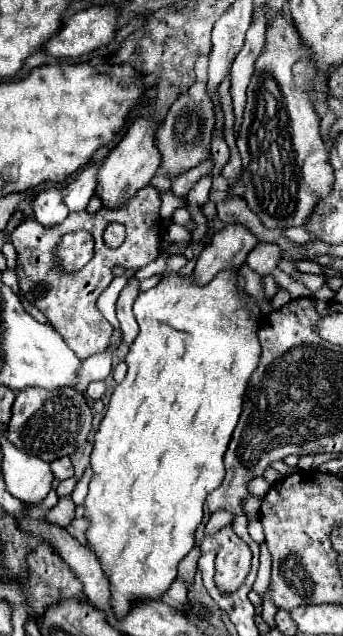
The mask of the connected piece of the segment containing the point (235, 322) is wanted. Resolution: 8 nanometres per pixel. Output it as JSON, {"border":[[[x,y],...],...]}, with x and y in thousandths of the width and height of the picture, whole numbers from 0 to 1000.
{"border":[[[647,425],[647,431],[636,431],[636,437],[624,437],[624,443],[606,443],[601,450],[577,450],[577,443],[566,443],[566,431],[554,431],[554,434],[531,434],[519,428],[478,431],[472,440],[449,453],[402,462],[402,469],[391,475],[391,497],[408,509],[408,525],[385,538],[379,553],[367,560],[373,588],[332,610],[309,654],[274,686],[274,708],[268,708],[262,736],[274,739],[280,748],[274,748],[274,758],[262,758],[262,770],[245,786],[245,796],[251,796],[245,811],[268,821],[251,836],[257,858],[286,871],[297,893],[309,896],[309,903],[321,909],[327,956],[332,956],[338,969],[362,969],[379,959],[379,950],[391,943],[466,940],[507,915],[519,884],[560,865],[566,836],[589,818],[595,786],[618,770],[630,770],[647,761],[647,752],[659,745],[653,742],[659,701],[665,701],[682,670],[694,667],[694,657],[706,651],[706,632],[711,632],[717,607],[729,601],[729,588],[752,579],[758,557],[764,557],[764,544],[752,538],[752,503],[735,497],[735,487],[729,487],[717,465],[711,465],[711,456],[694,453],[694,425]]]}

